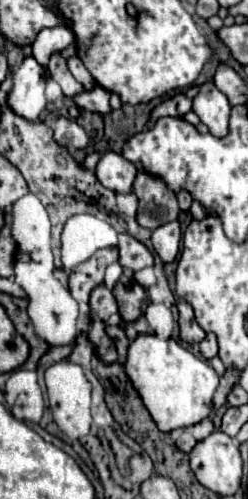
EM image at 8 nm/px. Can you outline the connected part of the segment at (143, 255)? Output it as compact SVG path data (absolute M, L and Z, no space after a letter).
M127 233L119 235L117 249L119 249L119 263L131 271L139 271L143 267L153 265L153 255L149 253L149 249Z

